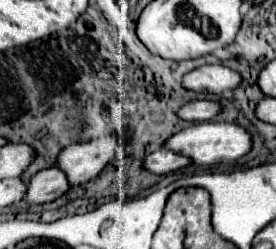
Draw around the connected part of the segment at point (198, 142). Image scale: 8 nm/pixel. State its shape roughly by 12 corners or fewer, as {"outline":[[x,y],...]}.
{"outline":[[197,123],[165,149],[195,165],[235,161],[251,135],[233,123]]}

